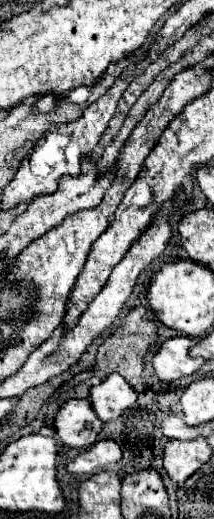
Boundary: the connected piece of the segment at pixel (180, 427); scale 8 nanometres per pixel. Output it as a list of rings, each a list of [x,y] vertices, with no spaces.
[[[171,416],[171,418],[163,420],[163,422],[161,422],[161,428],[163,428],[163,436],[167,436],[167,438],[177,438],[177,440],[183,441],[197,438],[197,436],[193,434],[195,428],[187,426],[179,416]]]

